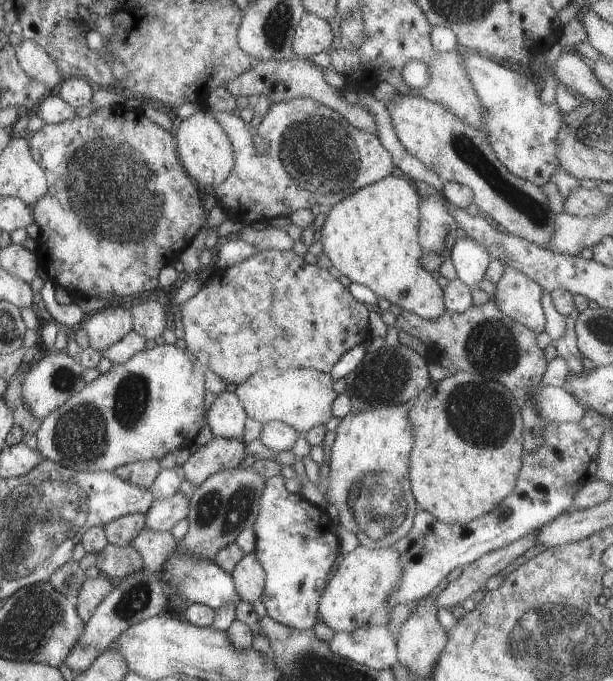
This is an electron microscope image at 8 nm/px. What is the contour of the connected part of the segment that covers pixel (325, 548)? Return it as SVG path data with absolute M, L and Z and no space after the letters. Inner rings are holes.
M273 472L265 481L259 508L252 529L254 532L255 558L264 570L264 587L260 602L266 608L266 616L283 626L297 630L311 629L315 624L320 594L326 585L327 573L337 558L338 545L335 536L335 524L324 509L306 501L297 493L287 492L283 477Z

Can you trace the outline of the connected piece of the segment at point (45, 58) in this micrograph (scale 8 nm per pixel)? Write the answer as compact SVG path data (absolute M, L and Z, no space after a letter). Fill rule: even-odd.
M21 39L14 47L14 53L21 70L32 79L46 84L49 90L61 80L52 58L36 42Z

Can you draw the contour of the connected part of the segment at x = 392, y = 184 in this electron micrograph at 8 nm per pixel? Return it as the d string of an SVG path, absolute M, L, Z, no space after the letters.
M389 174L325 209L319 242L322 253L351 283L366 286L376 297L385 298L403 312L433 320L446 308L439 284L420 265L419 203L420 196L410 180Z

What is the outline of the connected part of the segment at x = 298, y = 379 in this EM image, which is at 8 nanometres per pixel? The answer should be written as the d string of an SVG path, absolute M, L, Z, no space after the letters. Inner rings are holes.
M310 368L272 369L255 371L234 393L241 401L246 416L260 423L278 420L304 434L311 427L325 425L331 418L331 402L338 395L333 390L332 376Z

